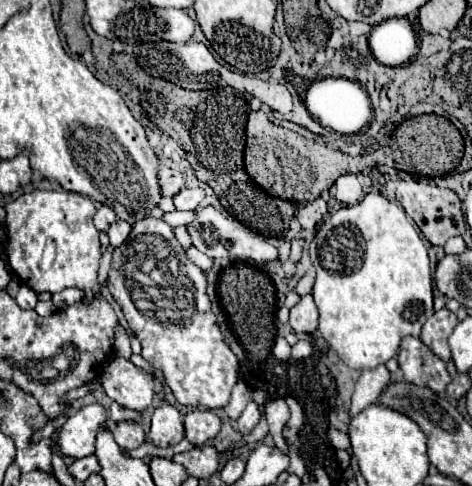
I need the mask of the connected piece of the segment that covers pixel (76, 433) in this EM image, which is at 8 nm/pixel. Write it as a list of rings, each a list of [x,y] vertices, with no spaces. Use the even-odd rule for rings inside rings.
[[[88,405],[70,415],[56,433],[56,447],[62,455],[80,459],[94,453],[96,433],[108,425],[106,409],[100,405]]]

